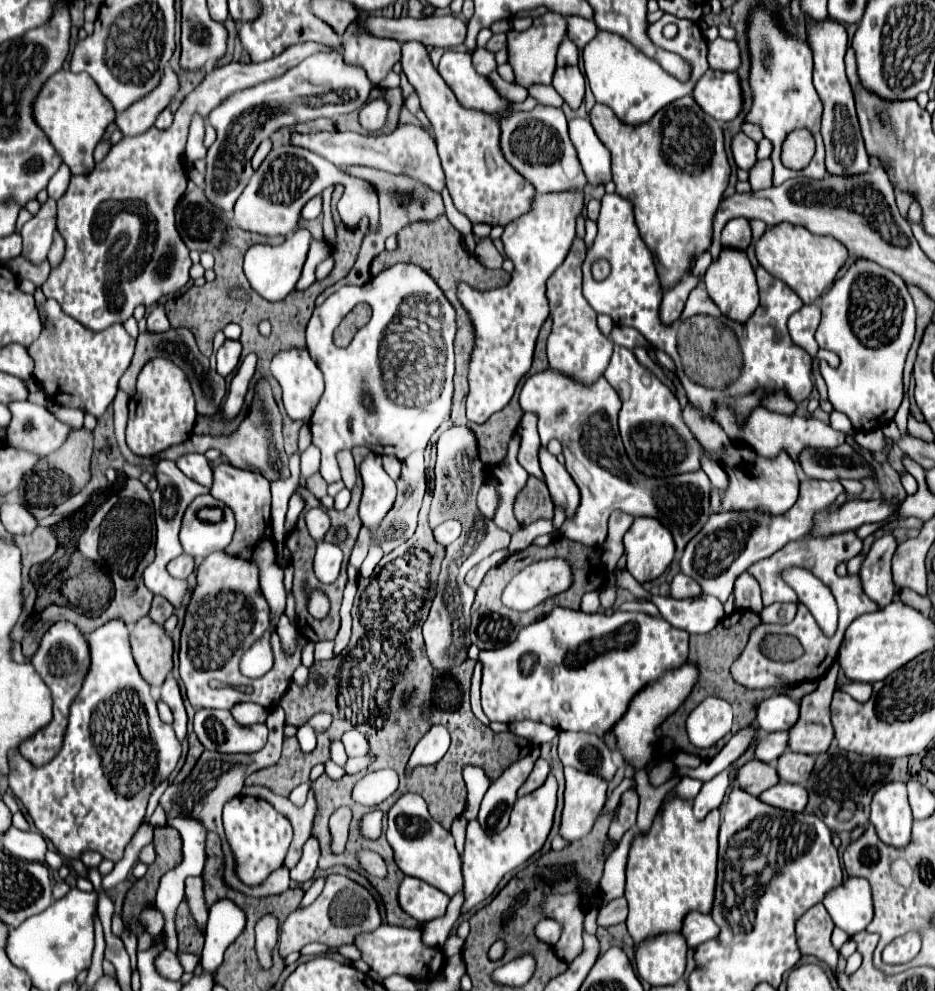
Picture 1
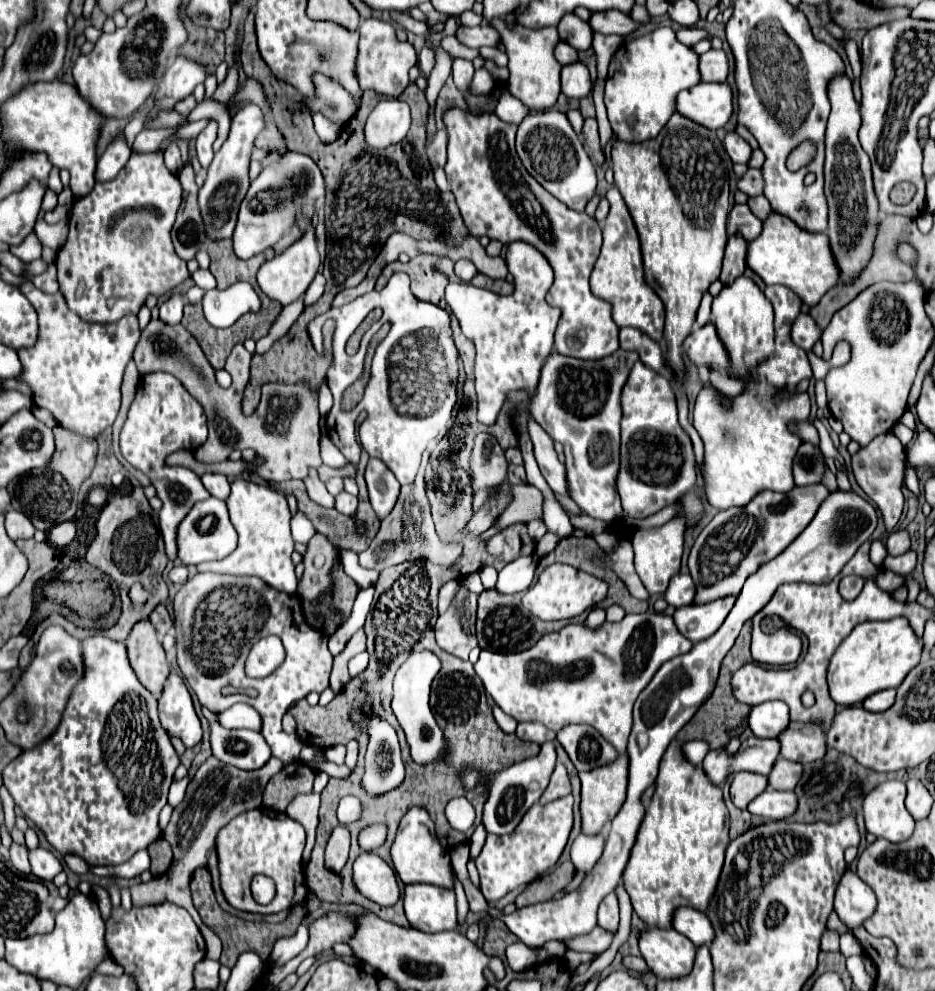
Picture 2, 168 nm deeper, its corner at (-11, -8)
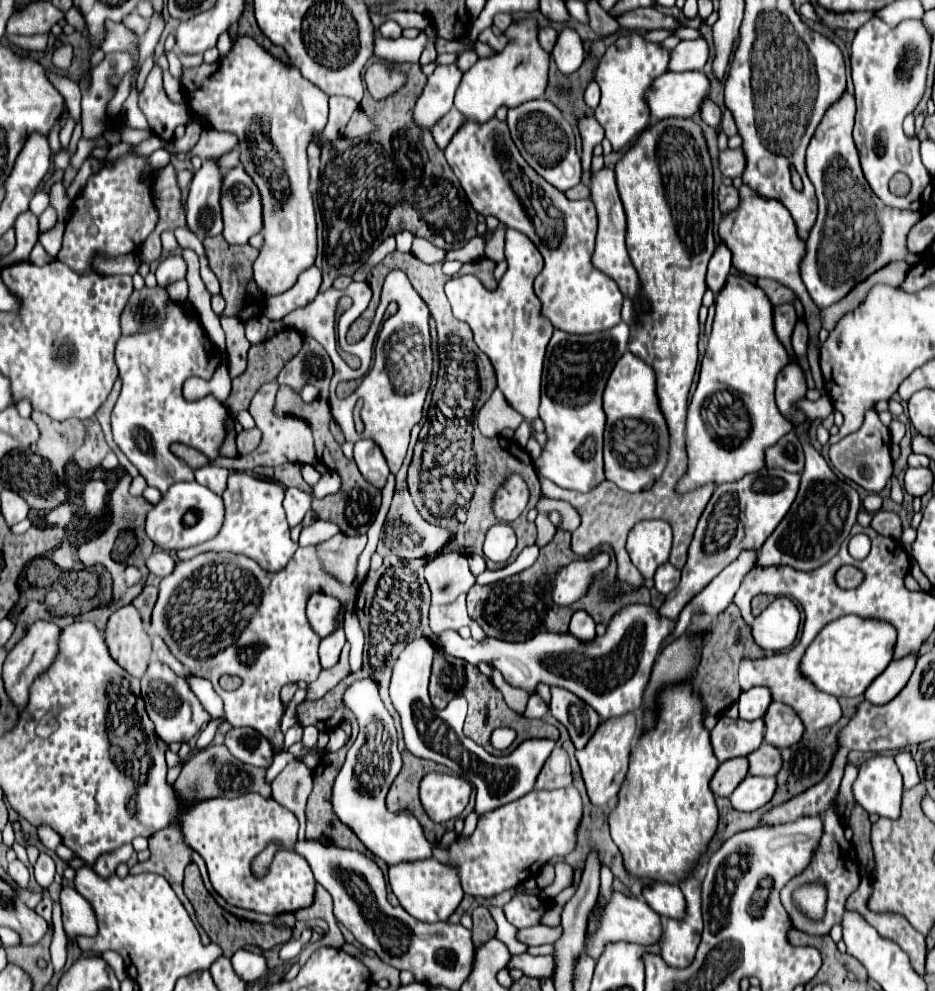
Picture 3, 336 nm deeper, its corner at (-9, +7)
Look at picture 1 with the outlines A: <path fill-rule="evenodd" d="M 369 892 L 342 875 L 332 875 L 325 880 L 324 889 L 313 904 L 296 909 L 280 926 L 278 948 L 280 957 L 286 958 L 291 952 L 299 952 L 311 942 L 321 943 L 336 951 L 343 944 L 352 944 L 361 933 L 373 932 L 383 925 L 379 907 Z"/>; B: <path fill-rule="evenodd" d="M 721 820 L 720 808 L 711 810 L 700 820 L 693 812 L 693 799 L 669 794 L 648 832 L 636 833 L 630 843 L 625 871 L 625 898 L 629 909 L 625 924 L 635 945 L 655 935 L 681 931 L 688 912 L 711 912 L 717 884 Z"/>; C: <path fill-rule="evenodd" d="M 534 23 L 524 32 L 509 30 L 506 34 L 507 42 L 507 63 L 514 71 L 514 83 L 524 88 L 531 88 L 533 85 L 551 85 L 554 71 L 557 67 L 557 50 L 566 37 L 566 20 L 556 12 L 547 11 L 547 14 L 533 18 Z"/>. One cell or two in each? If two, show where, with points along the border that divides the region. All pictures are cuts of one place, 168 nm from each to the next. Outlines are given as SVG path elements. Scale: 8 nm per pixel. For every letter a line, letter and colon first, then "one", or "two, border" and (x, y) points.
A: one
B: one
C: one

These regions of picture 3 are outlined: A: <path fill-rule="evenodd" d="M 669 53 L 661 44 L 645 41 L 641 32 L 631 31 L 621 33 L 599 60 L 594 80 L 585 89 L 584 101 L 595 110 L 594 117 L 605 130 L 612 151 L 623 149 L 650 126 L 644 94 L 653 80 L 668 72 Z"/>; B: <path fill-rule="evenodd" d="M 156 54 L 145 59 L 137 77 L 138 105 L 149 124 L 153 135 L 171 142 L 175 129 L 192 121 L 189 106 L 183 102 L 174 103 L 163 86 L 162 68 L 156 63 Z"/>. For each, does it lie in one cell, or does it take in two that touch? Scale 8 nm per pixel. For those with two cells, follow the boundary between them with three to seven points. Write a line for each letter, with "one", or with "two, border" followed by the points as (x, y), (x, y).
A: two, border (594, 79), (599, 87), (599, 101), (595, 109)
B: two, border (155, 61), (146, 75), (139, 93)

